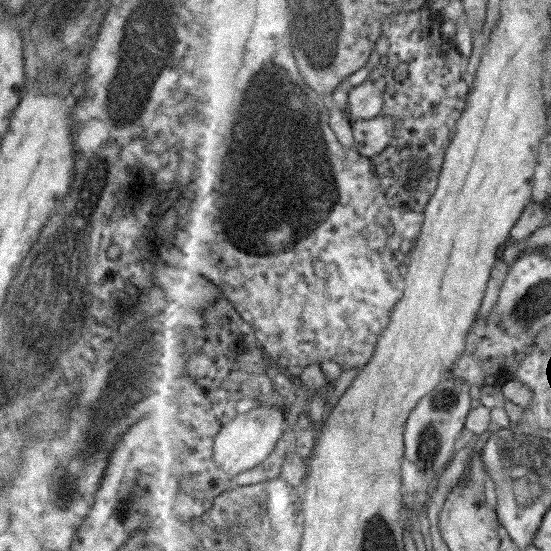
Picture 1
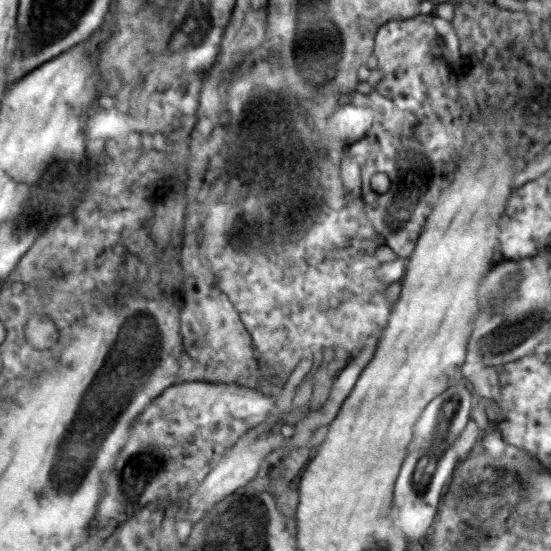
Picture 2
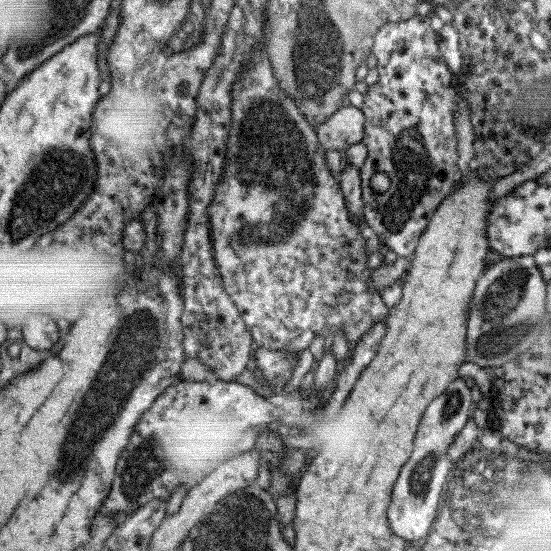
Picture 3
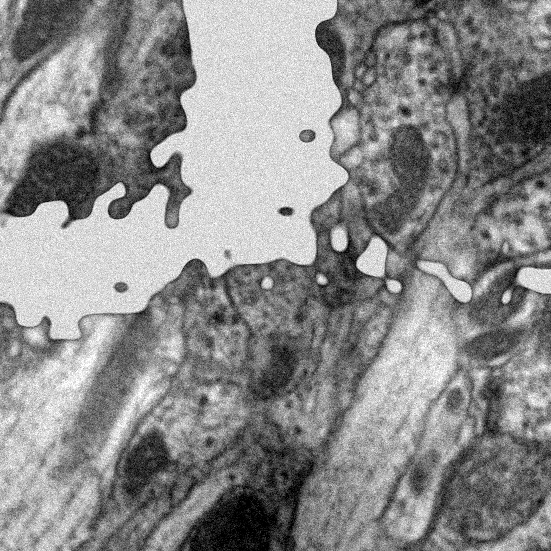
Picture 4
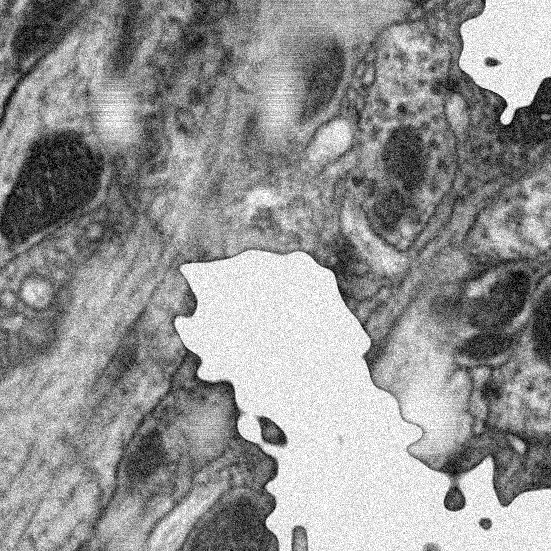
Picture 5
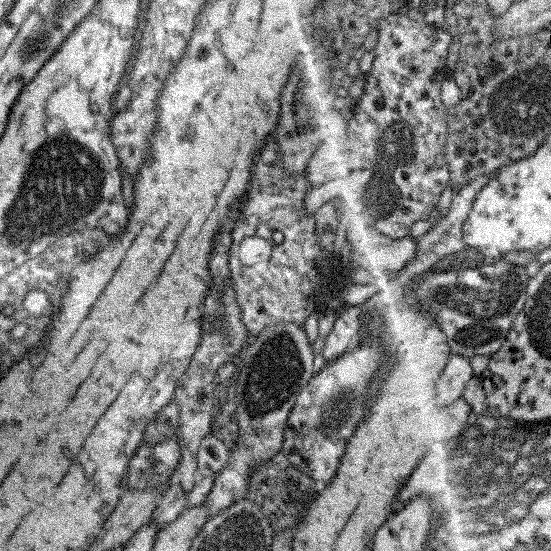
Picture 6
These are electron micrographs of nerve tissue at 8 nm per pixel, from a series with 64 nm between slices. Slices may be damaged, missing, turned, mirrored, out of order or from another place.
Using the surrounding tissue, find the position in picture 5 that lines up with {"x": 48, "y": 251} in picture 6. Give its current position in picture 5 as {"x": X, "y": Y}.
{"x": 45, "y": 241}

